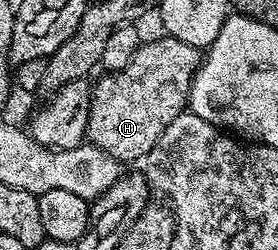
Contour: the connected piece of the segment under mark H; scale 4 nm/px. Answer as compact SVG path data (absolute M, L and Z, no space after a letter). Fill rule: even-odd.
M158 37L152 42L144 41L140 44L133 60L129 60L129 64L125 64L125 68L104 73L102 75L104 78L99 83L97 81L94 83L91 92L86 141L90 145L101 148L122 164L135 161L138 163L140 160L146 159L153 144L157 144L161 132L165 132L165 128L169 128L169 124L178 114L184 113L188 109L187 97L195 80L195 74L199 71L200 47L181 44L181 40L176 38Z

